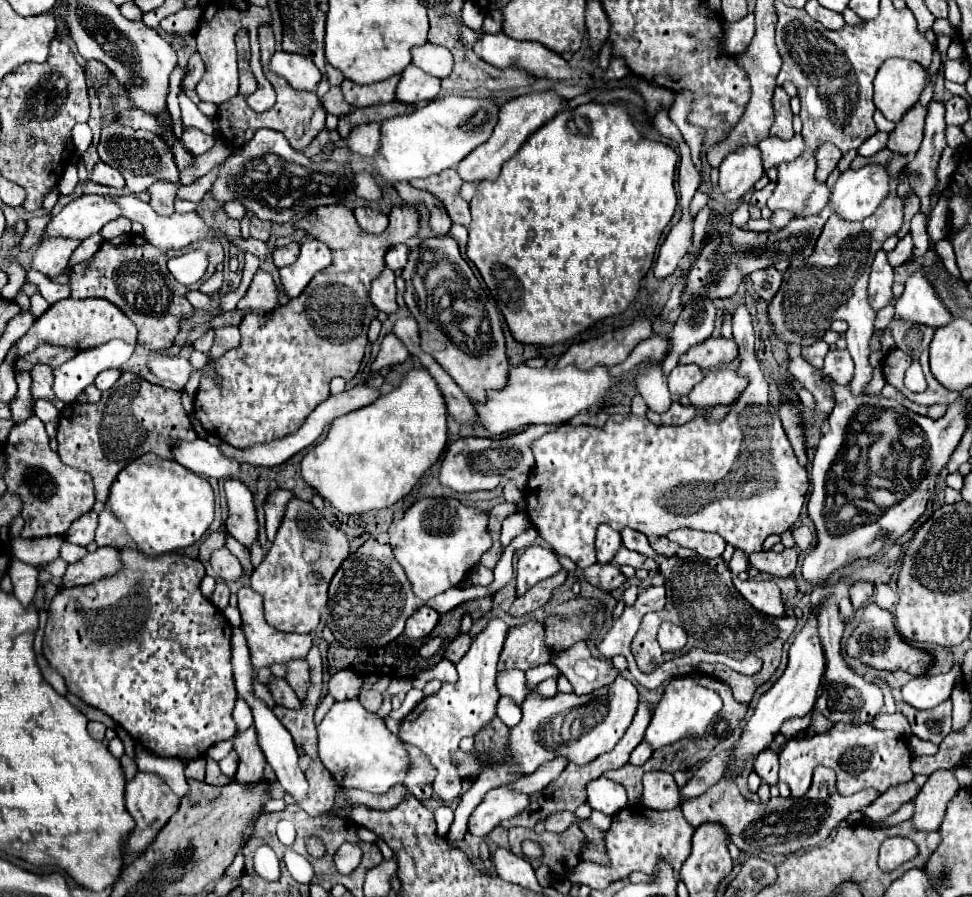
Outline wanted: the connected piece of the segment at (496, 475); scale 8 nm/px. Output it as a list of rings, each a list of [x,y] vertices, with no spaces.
[[[527,427],[521,433],[509,435],[505,439],[487,439],[487,437],[461,437],[459,441],[451,443],[443,455],[439,467],[439,483],[443,487],[451,487],[457,493],[471,493],[479,489],[495,489],[501,485],[503,479],[513,479],[519,473],[529,473],[535,465],[533,453],[529,449],[531,441],[541,437],[543,433],[553,431],[553,427]]]

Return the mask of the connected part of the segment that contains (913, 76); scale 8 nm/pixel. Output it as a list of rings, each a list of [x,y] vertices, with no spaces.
[[[887,59],[875,77],[875,107],[889,119],[899,121],[919,101],[925,87],[925,69],[907,59]]]

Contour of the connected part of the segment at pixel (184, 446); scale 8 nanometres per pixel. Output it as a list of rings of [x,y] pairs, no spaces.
[[[205,439],[177,443],[175,461],[179,461],[179,455],[187,455],[183,465],[197,475],[223,479],[223,477],[239,477],[241,473],[241,465],[235,463],[235,459],[227,459],[223,453],[219,453],[217,445],[211,445]]]

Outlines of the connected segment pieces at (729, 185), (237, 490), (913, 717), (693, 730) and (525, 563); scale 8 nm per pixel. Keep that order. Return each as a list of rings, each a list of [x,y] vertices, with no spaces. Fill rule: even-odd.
[[[739,147],[729,153],[719,167],[719,191],[729,203],[739,201],[763,175],[757,147]]]
[[[227,479],[223,487],[229,505],[229,519],[225,521],[225,527],[231,537],[235,537],[241,545],[249,547],[257,537],[257,515],[253,495],[239,479]]]
[[[945,701],[939,707],[927,711],[919,711],[903,703],[901,713],[909,719],[913,735],[917,735],[923,741],[939,745],[941,739],[951,731],[951,701]]]
[[[683,675],[683,677],[671,679],[671,683],[665,687],[661,701],[655,705],[653,719],[645,733],[645,741],[651,745],[651,749],[657,751],[657,749],[675,745],[681,739],[699,739],[707,733],[709,723],[715,719],[715,715],[719,715],[721,707],[723,707],[723,703],[721,703],[719,695],[715,691],[705,689],[699,683],[695,683],[693,677]]]
[[[541,545],[527,547],[517,563],[517,595],[523,595],[529,587],[555,575],[559,569],[561,565],[553,551]]]

